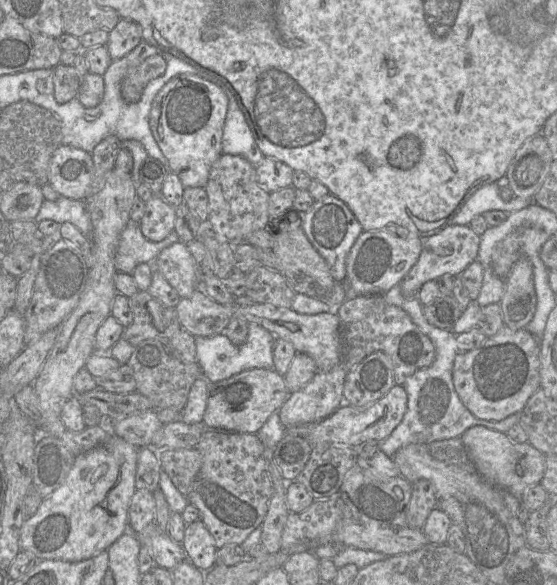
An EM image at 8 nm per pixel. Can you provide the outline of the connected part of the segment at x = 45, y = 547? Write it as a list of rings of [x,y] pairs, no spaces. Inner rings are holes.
[[[111,434],[101,446],[75,457],[63,483],[49,497],[43,499],[34,515],[25,519],[20,529],[20,548],[32,552],[39,560],[79,562],[106,551],[129,530],[128,509],[136,491],[135,476],[138,449],[126,440]]]

